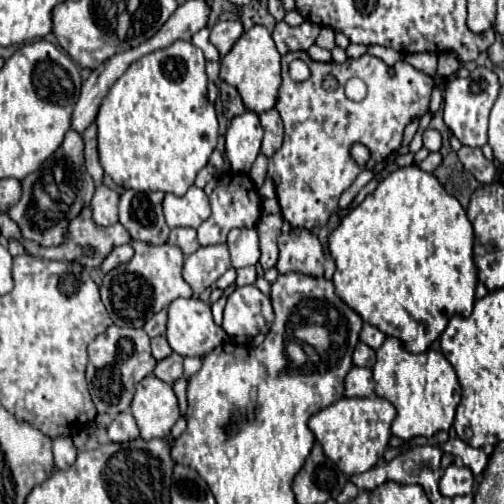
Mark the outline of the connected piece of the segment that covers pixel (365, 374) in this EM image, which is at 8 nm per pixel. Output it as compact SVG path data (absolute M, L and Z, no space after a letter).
M352 367L346 375L346 395L348 397L370 397L374 393L372 371L366 367Z

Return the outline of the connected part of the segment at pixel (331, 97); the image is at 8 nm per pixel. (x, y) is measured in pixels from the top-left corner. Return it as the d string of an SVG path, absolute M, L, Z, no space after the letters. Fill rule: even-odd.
M290 51L281 58L281 77L276 111L284 123L284 145L272 155L268 177L276 187L282 217L292 227L314 229L328 223L340 195L354 183L362 169L374 169L384 157L400 149L404 127L428 111L434 81L406 61L388 67L382 59L364 53L356 59L348 57L344 63L320 63L310 59L306 51ZM292 59L302 59L310 67L306 81L296 83L290 79L288 63ZM326 73L336 75L340 81L338 89L322 89ZM350 77L360 77L368 87L368 95L360 103L344 95L344 83ZM356 141L364 143L372 153L372 159L364 167L358 167L350 157L350 145Z

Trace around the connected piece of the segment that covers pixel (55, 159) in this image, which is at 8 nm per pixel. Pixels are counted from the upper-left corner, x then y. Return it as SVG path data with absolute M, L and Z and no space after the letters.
M70 129L58 151L48 157L40 165L40 169L36 169L22 181L22 199L8 213L12 215L12 219L16 219L26 239L34 239L40 245L48 247L64 239L68 221L72 221L84 205L90 205L92 195L94 181L84 167L84 141L78 131Z

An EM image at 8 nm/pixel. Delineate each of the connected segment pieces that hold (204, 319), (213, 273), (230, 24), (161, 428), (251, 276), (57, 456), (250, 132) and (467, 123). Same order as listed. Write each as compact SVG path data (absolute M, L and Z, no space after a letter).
M188 297L188 299L176 299L170 303L166 339L168 339L170 347L182 357L204 357L212 349L216 349L220 343L228 341L228 335L220 325L214 323L208 301Z
M226 243L200 247L184 261L184 279L192 287L194 297L200 297L218 277L231 268Z
M228 19L228 21L218 21L214 27L212 27L212 33L210 33L210 41L216 45L216 49L220 51L220 57L224 57L232 45L240 39L242 35L242 23L240 21L234 21L234 19Z
M146 375L136 385L132 415L138 423L142 439L168 435L168 431L180 417L178 399L172 385L160 381L156 375Z
M248 266L237 270L237 277L234 283L237 287L248 284L254 284L257 279L257 271L255 266Z
M60 437L52 441L52 453L54 453L54 467L68 469L76 461L78 449L74 447L70 437Z
M246 111L232 119L226 131L226 157L230 161L232 171L248 173L254 159L260 153L262 143L262 127L256 113Z
M478 65L468 79L452 77L446 79L442 87L444 87L444 123L450 127L450 131L460 139L462 145L470 145L470 147L486 145L488 115L498 97L498 75L492 69Z

